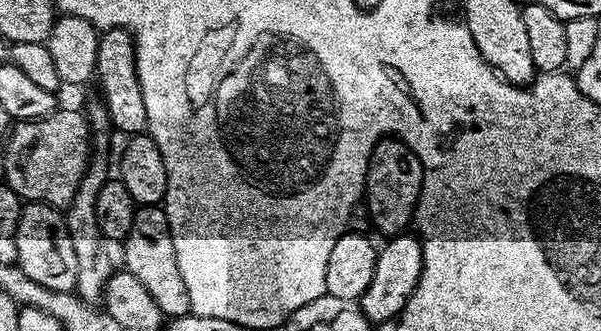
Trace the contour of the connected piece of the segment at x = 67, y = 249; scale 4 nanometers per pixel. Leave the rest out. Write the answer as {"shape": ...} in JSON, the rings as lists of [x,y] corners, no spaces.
{"shape":[[[27,202],[18,214],[16,229],[17,265],[37,281],[39,285],[53,291],[74,291],[78,285],[78,262],[76,249],[72,245],[70,230],[66,224],[65,214],[57,207],[46,203]]]}

